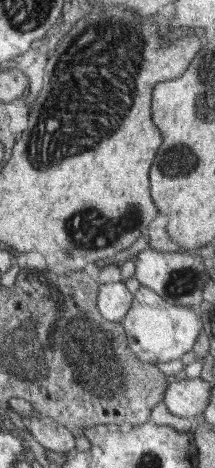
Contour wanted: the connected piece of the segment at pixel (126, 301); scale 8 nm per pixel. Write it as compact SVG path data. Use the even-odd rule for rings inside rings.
M115 281L111 284L103 284L99 288L100 313L111 322L121 323L127 311L131 308L134 294L132 294L125 282Z

